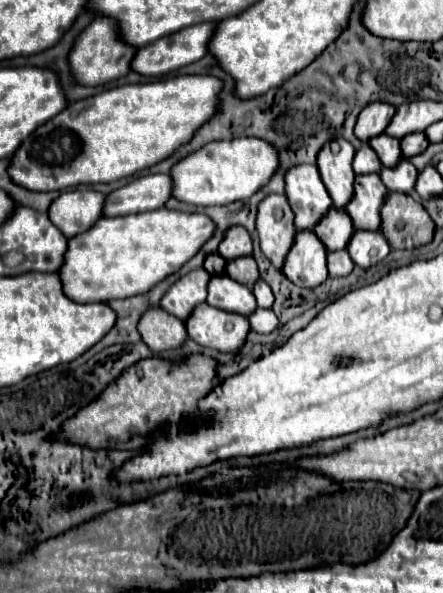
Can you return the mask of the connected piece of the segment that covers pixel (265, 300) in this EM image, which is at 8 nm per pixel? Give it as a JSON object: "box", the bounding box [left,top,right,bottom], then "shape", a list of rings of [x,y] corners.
{"box":[254,280,274,308],"shape":[[[258,280],[254,284],[254,296],[258,300],[258,308],[272,308],[274,302],[274,294],[270,290],[270,286],[264,280]]]}

